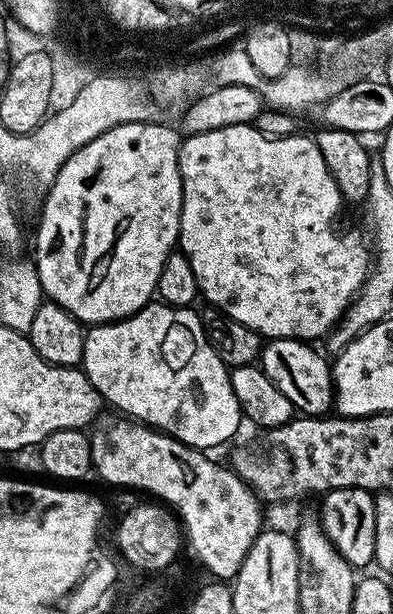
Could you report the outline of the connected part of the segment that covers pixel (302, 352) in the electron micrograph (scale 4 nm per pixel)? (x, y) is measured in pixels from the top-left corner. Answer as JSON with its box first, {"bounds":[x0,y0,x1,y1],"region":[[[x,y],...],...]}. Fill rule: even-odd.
{"bounds":[258,339,334,417],"region":[[[268,339],[261,346],[258,366],[283,395],[290,397],[293,408],[301,416],[324,417],[334,403],[332,369],[329,360],[324,360],[312,347],[315,346],[303,339]]]}

